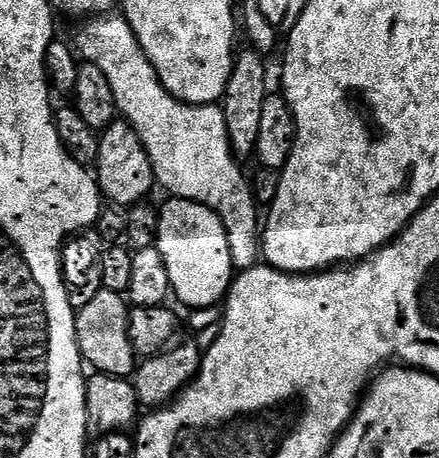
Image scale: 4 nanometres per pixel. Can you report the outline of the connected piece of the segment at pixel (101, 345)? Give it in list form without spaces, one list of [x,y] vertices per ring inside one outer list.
[[[100,290],[88,305],[77,308],[74,324],[78,348],[83,360],[94,366],[95,372],[105,375],[133,376],[136,370],[136,354],[132,341],[129,339],[129,319],[131,308],[127,300],[111,291]]]

